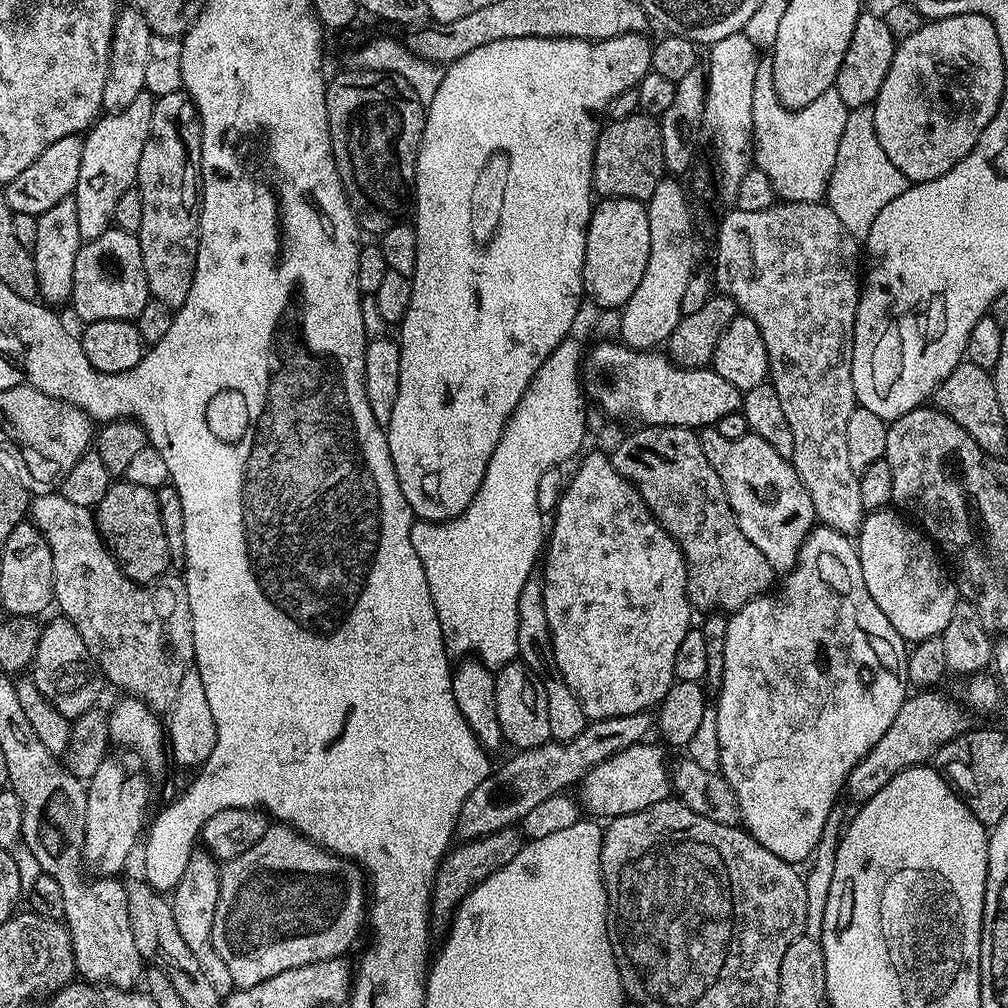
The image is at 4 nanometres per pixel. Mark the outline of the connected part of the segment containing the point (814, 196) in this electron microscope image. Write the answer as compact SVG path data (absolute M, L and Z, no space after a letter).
M771 55L759 57L758 70L754 70L752 155L755 167L766 174L781 201L819 204L827 197L830 174L834 174L834 162L838 158L838 142L849 111L835 88L818 94L810 106L788 108L774 90Z

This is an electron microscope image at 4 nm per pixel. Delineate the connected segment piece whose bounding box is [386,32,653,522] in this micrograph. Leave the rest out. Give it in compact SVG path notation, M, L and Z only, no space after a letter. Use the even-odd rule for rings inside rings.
M631 32L622 34L618 38L606 38L605 40L546 40L544 38L502 38L498 42L486 42L486 46L478 46L470 50L462 58L458 58L453 64L444 68L444 77L442 86L438 86L438 94L426 106L426 115L424 118L424 133L420 139L420 149L416 155L416 186L414 189L414 227L416 230L416 262L412 275L412 293L410 294L410 306L398 325L398 343L400 345L400 369L398 370L398 399L394 402L394 414L390 414L390 422L386 425L388 434L388 445L390 446L390 458L394 462L396 477L400 483L402 494L406 502L412 507L412 514L416 520L427 520L429 522L443 522L452 520L455 516L461 516L470 506L474 494L478 494L478 486L482 486L482 478L486 474L486 466L502 438L504 428L508 424L508 419L514 414L522 394L530 386L534 374L550 358L552 351L560 345L563 340L569 339L572 323L576 320L576 315L580 312L580 299L585 299L584 291L584 263L583 258L586 254L586 234L588 233L588 223L592 217L594 207L594 189L592 187L592 167L594 166L594 154L596 153L596 140L600 137L602 127L602 117L607 113L610 102L618 98L627 88L634 88L640 83L651 69L652 66L652 45L651 39L647 40L647 35Z

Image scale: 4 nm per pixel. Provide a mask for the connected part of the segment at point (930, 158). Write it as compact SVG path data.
M956 12L951 16L942 17L941 20L929 19L922 26L922 30L918 30L918 34L910 34L910 38L897 43L894 62L890 62L890 74L886 74L886 82L882 82L882 90L878 90L878 98L871 107L874 110L874 130L878 130L878 142L882 142L882 150L886 150L890 162L894 162L894 166L898 166L902 174L906 174L908 181L921 184L934 178L942 178L946 170L958 166L958 162L962 162L962 158L966 158L970 150L974 150L978 138L1000 108L1000 99L1006 90L1004 68L1006 68L1006 62L1002 58L1002 46L998 42L996 28L990 18L977 12Z

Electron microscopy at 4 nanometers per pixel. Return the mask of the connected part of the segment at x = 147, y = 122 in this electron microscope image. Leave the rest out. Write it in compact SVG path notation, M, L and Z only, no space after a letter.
M147 91L138 94L130 106L121 112L101 115L87 129L83 137L82 166L78 169L78 186L74 199L78 206L78 234L81 241L98 238L107 228L113 227L114 209L118 198L133 188L138 174L138 162L142 162L142 150L152 129L153 97Z

